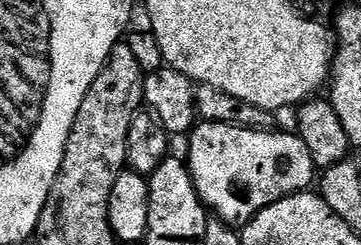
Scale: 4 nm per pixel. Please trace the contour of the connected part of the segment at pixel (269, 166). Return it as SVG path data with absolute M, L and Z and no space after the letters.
M200 121L189 135L185 161L203 205L218 221L242 228L277 200L306 191L316 181L317 168L298 133L246 130L220 122Z

